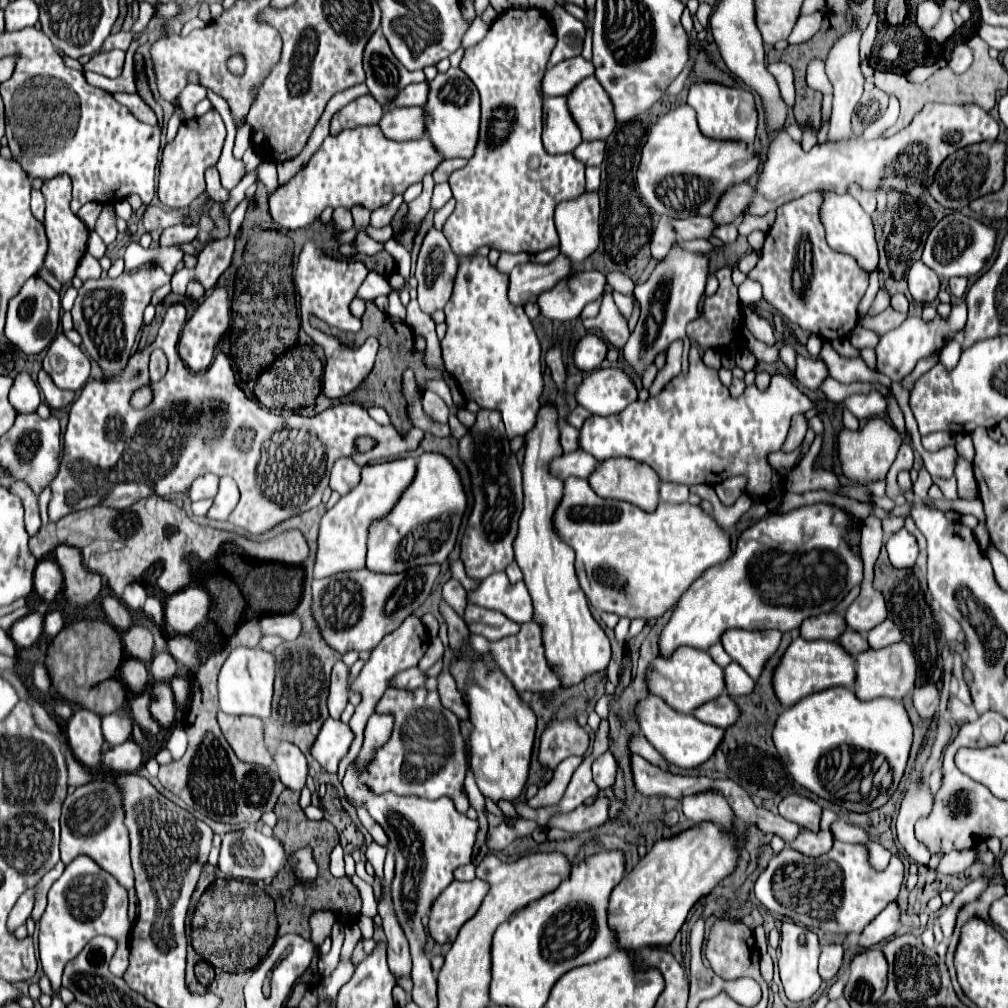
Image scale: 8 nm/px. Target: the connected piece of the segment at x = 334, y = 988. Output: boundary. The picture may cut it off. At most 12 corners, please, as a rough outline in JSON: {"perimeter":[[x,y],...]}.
{"perimeter":[[352,960],[338,968],[318,986],[318,1004],[334,1000],[338,990],[352,978]]}

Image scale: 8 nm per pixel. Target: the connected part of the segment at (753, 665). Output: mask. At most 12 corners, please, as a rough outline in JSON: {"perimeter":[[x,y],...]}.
{"perimeter":[[726,630],[724,650],[756,680],[780,630]]}

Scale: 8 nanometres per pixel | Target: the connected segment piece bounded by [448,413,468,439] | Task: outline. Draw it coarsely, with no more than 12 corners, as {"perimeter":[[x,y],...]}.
{"perimeter":[[451,413],[448,424],[451,436],[460,439],[468,428]]}

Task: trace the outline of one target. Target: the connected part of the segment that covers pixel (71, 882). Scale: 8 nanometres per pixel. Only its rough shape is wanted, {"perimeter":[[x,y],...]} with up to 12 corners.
{"perimeter":[[74,858],[38,922],[54,990],[94,936],[116,938],[128,968],[128,892],[92,858]]}

